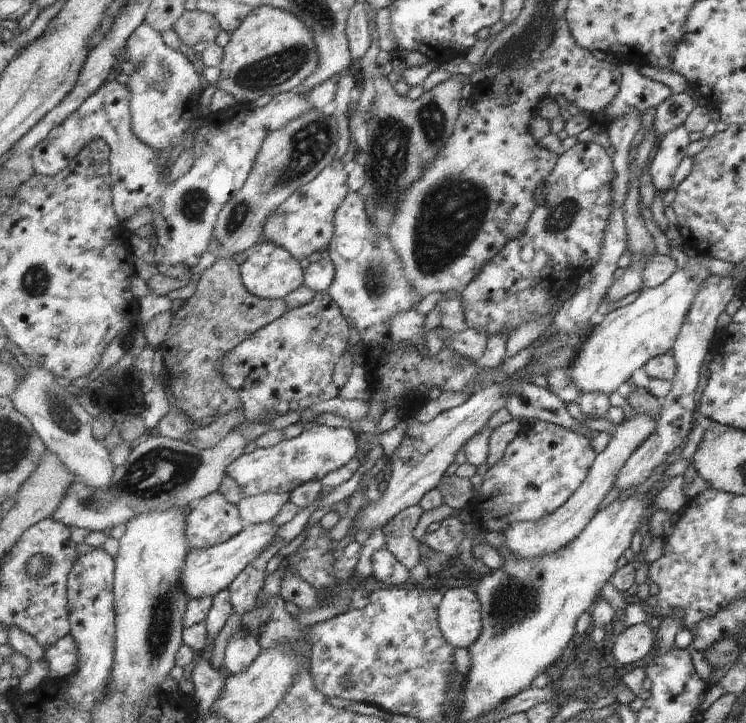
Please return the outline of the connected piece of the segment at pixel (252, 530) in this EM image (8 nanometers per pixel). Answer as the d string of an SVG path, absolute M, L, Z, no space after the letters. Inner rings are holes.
M271 523L249 524L241 534L227 542L204 549L191 547L180 580L187 596L192 601L203 597L214 597L228 589L239 574L249 566L249 563L253 562L274 541L278 532L279 527Z

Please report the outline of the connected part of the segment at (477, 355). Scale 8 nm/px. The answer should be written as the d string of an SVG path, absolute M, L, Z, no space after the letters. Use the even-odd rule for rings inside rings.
M441 325L439 327L443 346L449 346L459 355L471 361L481 360L486 355L489 339L487 335L473 328L465 328L463 332L449 333Z

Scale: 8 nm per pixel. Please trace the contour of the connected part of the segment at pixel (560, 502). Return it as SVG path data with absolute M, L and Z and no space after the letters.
M547 421L523 425L505 456L483 477L475 500L467 508L483 531L507 533L519 521L540 521L559 510L581 488L596 461L591 438Z

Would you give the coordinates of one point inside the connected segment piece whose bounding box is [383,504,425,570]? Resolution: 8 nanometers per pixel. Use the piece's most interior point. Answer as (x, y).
(398, 534)

